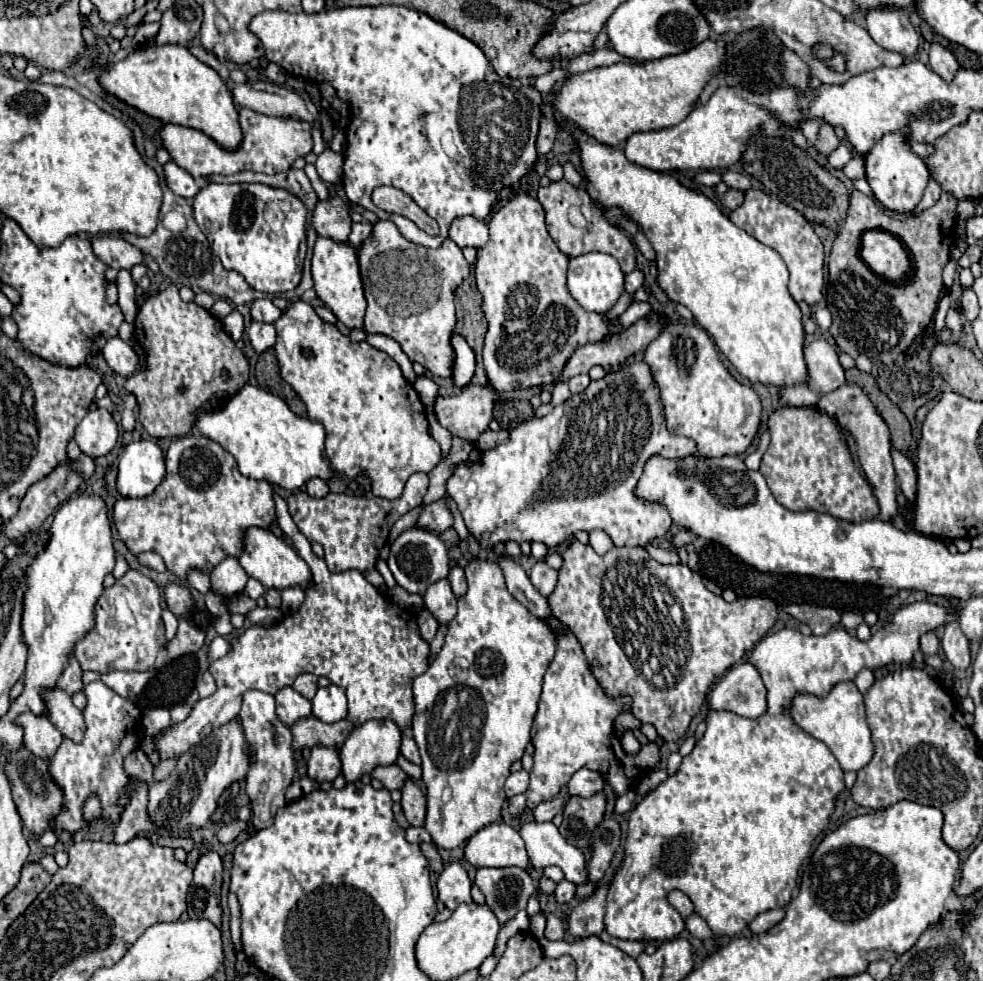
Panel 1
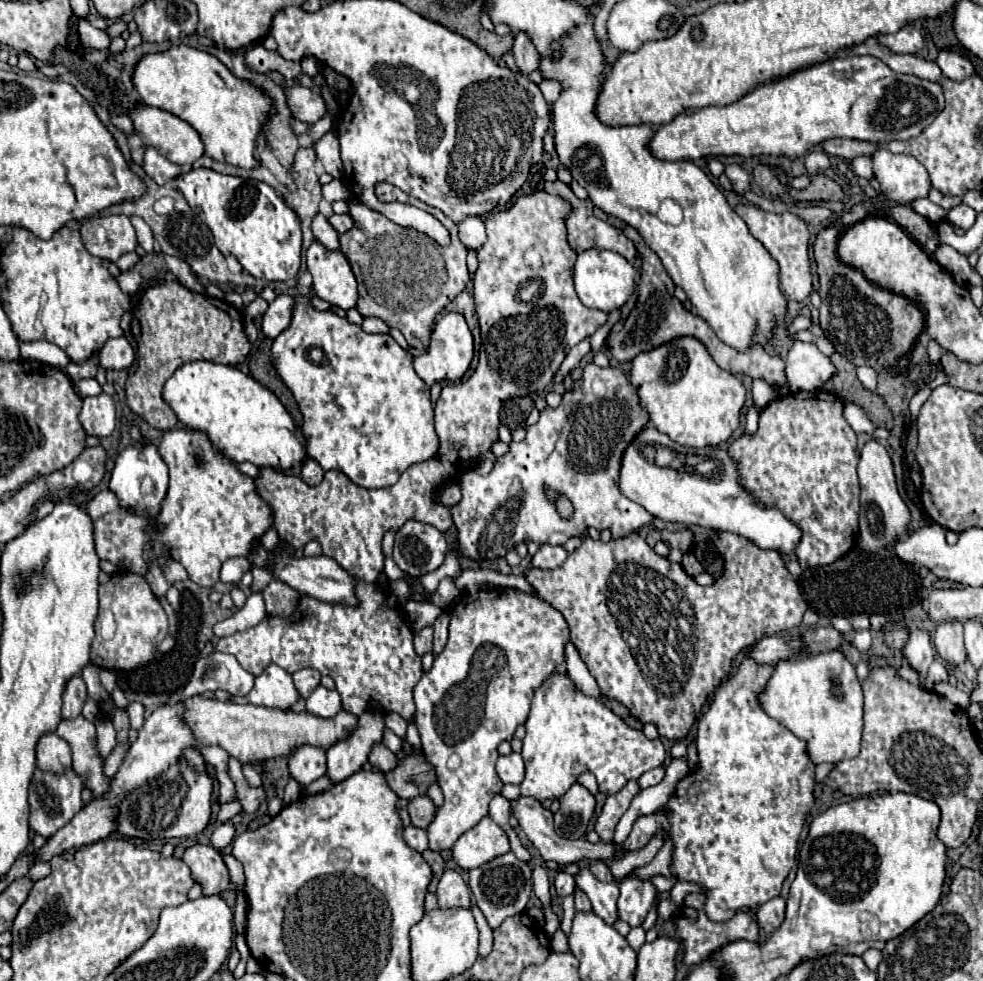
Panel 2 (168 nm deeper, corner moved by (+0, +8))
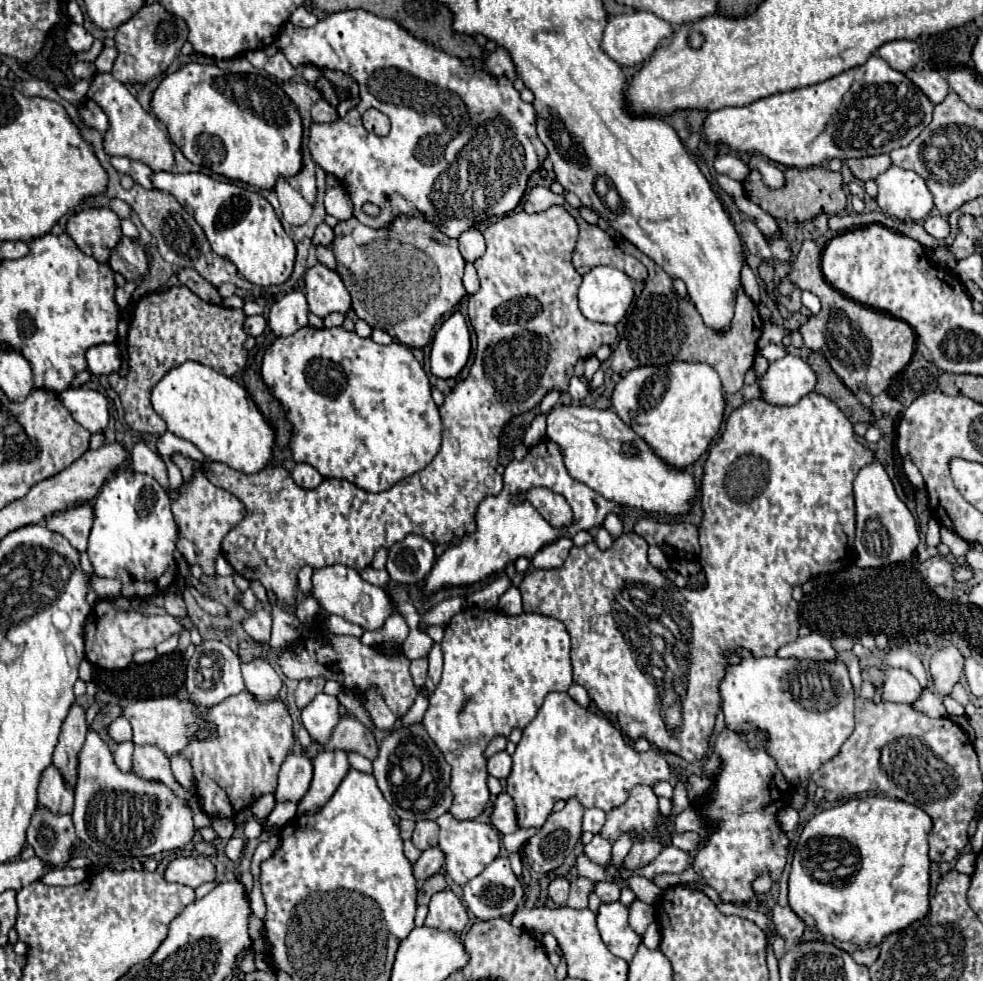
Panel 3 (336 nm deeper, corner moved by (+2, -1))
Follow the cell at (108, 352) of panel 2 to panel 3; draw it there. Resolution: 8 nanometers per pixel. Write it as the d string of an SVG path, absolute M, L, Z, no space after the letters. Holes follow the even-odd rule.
M107 343L91 347L87 351L85 359L87 359L89 371L95 375L109 375L113 371L119 371L119 367L121 367L119 349L115 345L107 345Z

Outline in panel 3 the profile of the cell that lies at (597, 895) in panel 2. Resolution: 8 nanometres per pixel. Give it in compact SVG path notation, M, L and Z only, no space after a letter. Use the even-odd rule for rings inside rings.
M603 903L597 913L597 927L607 949L627 963L637 953L641 937L629 927L629 909L623 903Z

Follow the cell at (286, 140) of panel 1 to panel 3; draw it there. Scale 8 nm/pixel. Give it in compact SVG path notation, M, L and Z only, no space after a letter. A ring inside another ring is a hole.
M95 73L87 97L93 99L109 119L109 129L103 135L103 149L107 155L123 155L135 161L145 161L145 165L153 171L171 171L175 159L167 131L161 129L161 123L139 105L123 83L113 79L111 73Z

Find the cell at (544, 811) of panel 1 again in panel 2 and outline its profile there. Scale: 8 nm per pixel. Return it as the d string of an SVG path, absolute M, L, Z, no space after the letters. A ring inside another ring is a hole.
M521 796L517 802L513 802L513 814L517 816L521 828L525 830L525 834L533 842L533 846L539 850L539 854L545 860L555 860L561 866L571 864L571 862L581 862L581 860L611 860L613 856L617 856L621 852L615 848L615 844L607 844L603 840L599 840L595 844L591 844L587 840L563 840L553 828L553 814L547 812L547 808L535 798Z

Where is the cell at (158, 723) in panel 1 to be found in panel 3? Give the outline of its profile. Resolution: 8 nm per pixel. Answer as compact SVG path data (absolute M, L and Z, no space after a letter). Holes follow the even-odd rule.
M201 641L201 645L195 647L193 657L187 661L185 687L191 695L191 699L203 707L211 707L229 695L237 695L237 693L245 691L245 683L243 683L239 665L241 665L241 659L229 645L225 645L221 641Z

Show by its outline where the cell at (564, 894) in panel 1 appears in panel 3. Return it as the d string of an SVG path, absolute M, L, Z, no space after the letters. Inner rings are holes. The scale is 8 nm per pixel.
M553 879L549 883L549 897L555 901L555 905L565 905L569 897L569 881L567 879Z

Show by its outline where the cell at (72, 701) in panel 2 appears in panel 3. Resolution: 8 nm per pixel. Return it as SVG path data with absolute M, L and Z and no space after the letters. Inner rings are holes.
M75 703L69 709L69 715L61 727L59 743L53 753L53 765L57 769L61 769L61 773L65 773L65 777L69 777L69 785L73 785L73 789L77 783L77 757L85 743L87 731L89 731L89 727L85 723L85 709Z

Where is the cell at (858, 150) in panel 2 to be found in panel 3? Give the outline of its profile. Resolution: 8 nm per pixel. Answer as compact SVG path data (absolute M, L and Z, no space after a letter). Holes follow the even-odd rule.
M875 155L875 157L861 157L861 159L847 159L849 169L859 181L877 179L885 169L889 169L891 159L889 155Z

